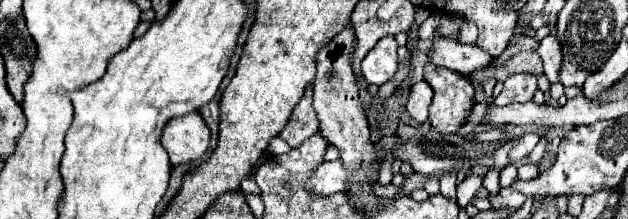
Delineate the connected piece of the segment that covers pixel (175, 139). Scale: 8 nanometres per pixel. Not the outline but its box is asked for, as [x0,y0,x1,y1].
[162,112,210,164]

